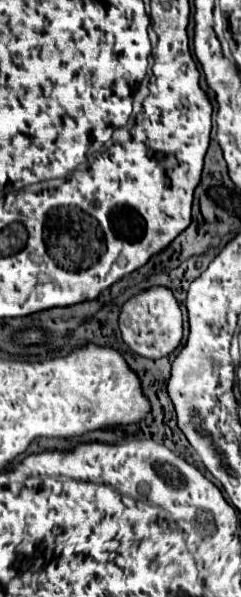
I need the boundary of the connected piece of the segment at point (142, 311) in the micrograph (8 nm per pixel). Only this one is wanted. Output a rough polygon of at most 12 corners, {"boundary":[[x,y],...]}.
{"boundary":[[156,286],[130,298],[120,334],[142,358],[172,354],[182,340],[174,294]]}

